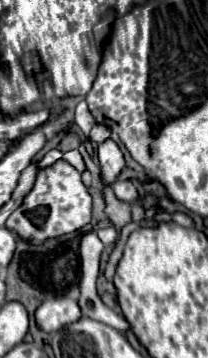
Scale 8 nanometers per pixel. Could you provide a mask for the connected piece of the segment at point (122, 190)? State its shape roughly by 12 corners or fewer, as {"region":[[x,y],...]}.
{"region":[[128,180],[112,186],[116,198],[126,202],[136,200],[136,186]]}

